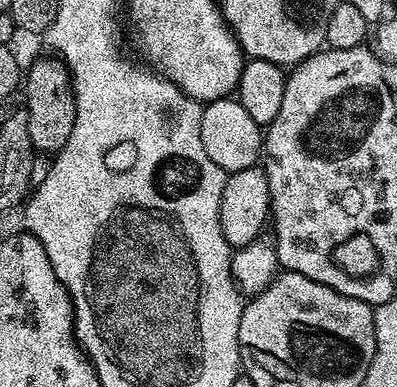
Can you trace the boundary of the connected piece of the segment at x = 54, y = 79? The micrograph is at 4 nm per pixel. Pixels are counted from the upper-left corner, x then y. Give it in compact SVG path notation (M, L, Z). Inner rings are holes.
M55 57L40 59L32 68L27 68L22 79L22 95L28 113L30 141L33 152L49 157L55 156L70 141L76 120L76 98L72 92L72 77L67 67Z

